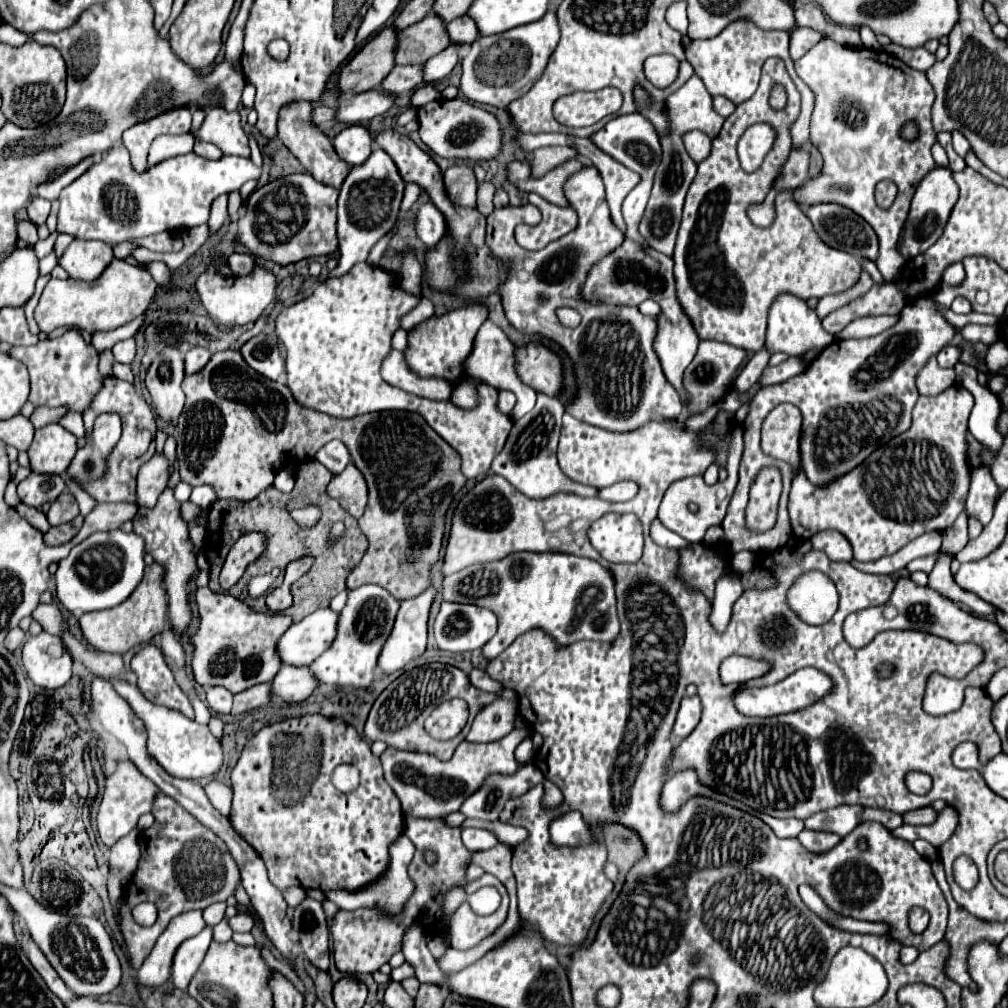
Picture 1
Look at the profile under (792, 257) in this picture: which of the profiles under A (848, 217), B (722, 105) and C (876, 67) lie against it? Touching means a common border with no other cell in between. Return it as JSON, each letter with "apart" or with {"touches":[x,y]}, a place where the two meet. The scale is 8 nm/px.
{"A":{"touches":[824,241]},"B":{"touches":[731,113]},"C":{"touches":[795,201]}}

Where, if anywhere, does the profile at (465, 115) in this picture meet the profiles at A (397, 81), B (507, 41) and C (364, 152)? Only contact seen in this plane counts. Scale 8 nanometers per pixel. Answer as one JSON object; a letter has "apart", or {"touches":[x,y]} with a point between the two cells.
{"A":"apart","B":{"touches":[467,99]},"C":"apart"}

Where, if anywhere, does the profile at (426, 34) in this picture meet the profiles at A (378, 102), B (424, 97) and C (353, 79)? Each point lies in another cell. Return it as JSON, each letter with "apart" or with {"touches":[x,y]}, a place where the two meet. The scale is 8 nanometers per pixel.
{"A":"apart","B":"apart","C":{"touches":[396,48]}}

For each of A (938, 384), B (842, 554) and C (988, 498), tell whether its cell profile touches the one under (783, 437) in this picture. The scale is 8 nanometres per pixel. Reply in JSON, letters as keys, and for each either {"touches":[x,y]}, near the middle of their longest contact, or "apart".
{"A":{"touches":[938,393]},"B":{"touches":[840,533]},"C":{"touches":[968,490]}}

